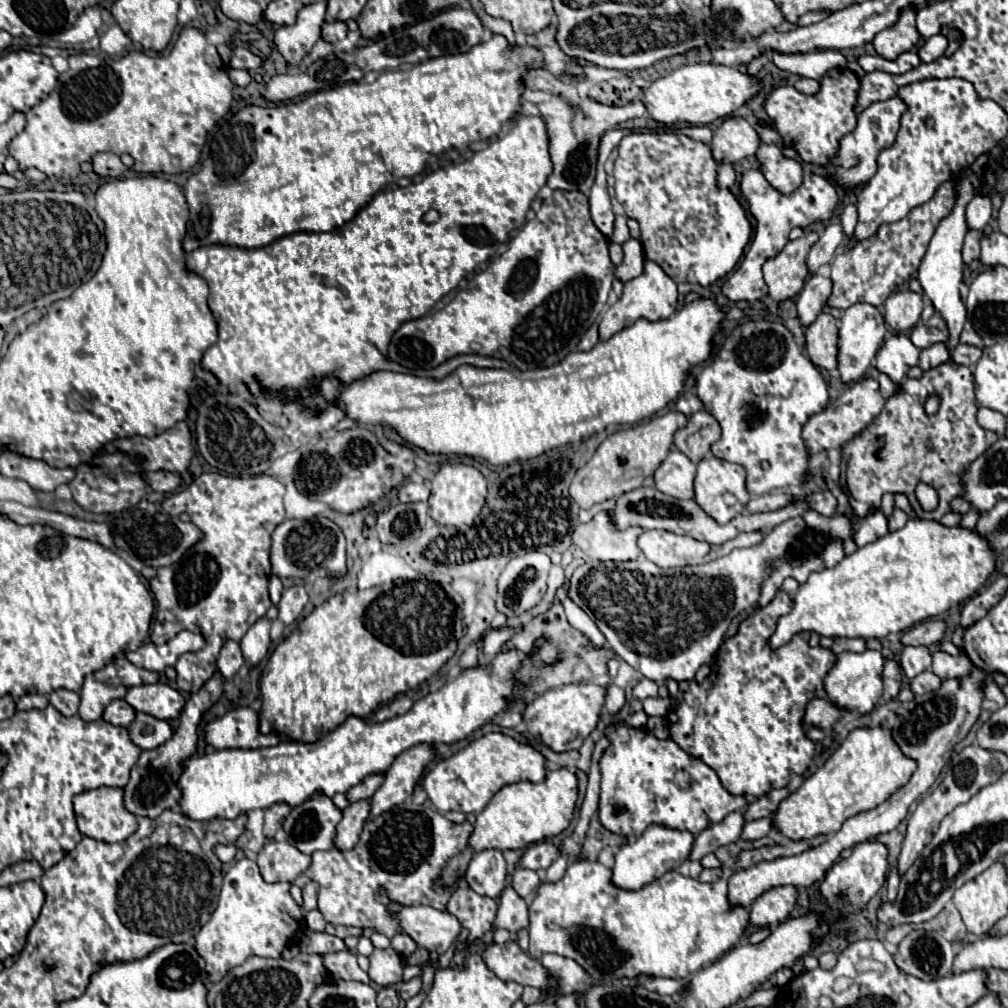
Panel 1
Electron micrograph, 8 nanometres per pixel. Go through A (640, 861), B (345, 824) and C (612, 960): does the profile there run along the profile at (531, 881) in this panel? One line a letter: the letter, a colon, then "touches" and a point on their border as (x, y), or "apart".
A: apart
B: apart
C: touches (535, 890)

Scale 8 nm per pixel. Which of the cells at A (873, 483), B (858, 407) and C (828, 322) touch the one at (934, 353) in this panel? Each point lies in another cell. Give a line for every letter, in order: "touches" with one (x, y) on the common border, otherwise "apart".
A: touches (937, 366)
B: apart
C: apart

